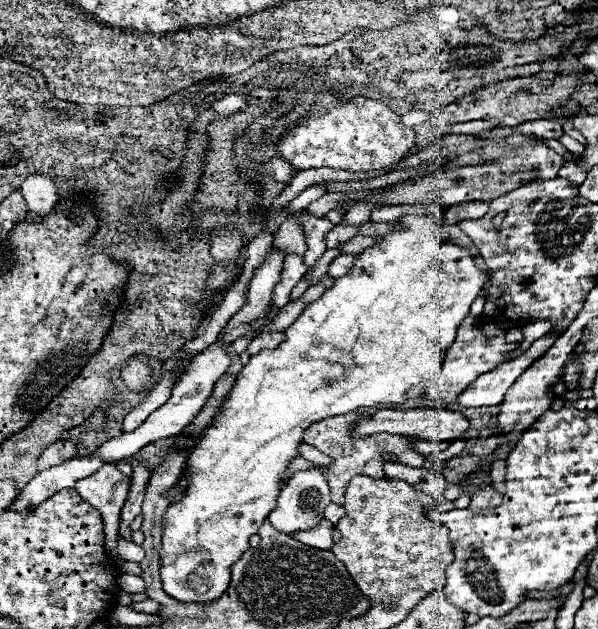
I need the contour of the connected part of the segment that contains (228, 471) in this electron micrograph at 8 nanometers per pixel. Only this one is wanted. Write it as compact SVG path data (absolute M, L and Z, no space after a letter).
M432 214L426 216L402 216L398 220L392 222L392 230L378 238L378 242L370 248L366 248L364 252L354 256L354 266L340 278L334 278L332 286L326 288L322 292L322 296L310 304L306 304L304 312L296 318L294 324L290 324L284 334L286 340L274 348L274 350L262 350L256 356L250 358L250 362L244 366L244 370L238 374L236 384L230 392L230 398L224 404L224 412L210 424L210 428L206 430L204 438L200 440L200 444L190 452L188 458L188 468L184 472L184 476L188 478L188 488L186 488L186 496L176 502L170 504L166 514L164 514L164 534L162 534L162 550L160 550L160 574L162 574L162 584L166 594L170 594L172 598L180 600L180 602L210 602L210 600L218 600L228 584L230 584L230 566L250 548L248 546L248 538L252 534L258 532L258 528L262 526L264 518L268 516L268 512L274 508L278 492L280 492L280 482L286 476L286 462L294 456L298 456L298 444L302 442L302 432L306 430L308 424L328 418L328 416L338 416L338 414L346 414L358 408L370 408L370 406L378 406L378 404L402 404L410 398L418 398L426 392L426 388L430 386L434 374L438 372L444 356L442 356L442 348L450 346L456 338L458 326L460 322L468 316L472 302L478 298L478 294L482 292L482 286L488 280L488 274L482 272L476 264L476 256L468 250L462 248L460 244L454 244L450 240L440 242L438 240L438 232L440 232L440 224L438 218Z

